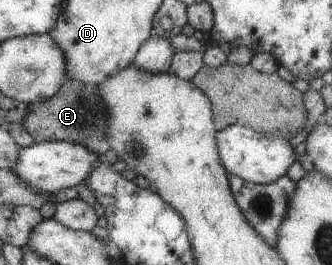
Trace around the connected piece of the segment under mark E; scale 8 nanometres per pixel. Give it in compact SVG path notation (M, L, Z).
M68 77L54 97L29 105L23 126L36 142L74 142L89 147L103 158L104 151L108 151L108 109L97 89L95 83L82 83Z

